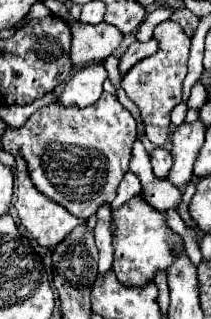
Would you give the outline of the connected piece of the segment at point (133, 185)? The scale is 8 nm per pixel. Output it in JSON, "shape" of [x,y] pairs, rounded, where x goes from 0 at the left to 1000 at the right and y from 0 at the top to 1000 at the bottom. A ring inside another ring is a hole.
{"shape":[[[602,539],[592,558],[573,564],[564,589],[555,589],[555,614],[526,633],[526,646],[536,652],[564,652],[573,639],[611,633],[630,621],[630,608],[649,608],[649,602],[668,602],[668,571],[659,571],[659,558],[630,539]]]}

